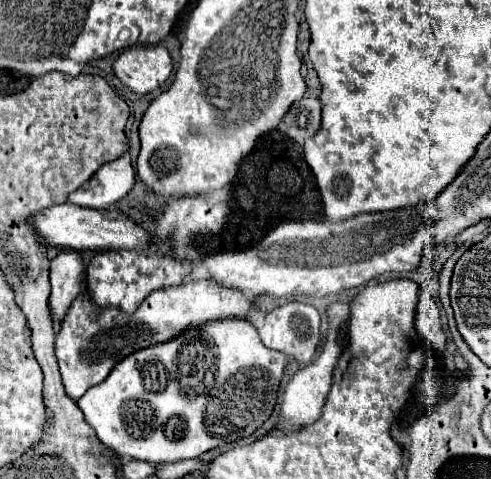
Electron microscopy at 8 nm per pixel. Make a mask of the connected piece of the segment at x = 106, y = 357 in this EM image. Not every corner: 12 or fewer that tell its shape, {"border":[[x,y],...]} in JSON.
{"border":[[205,279],[151,293],[133,315],[83,291],[55,341],[77,401],[115,363],[253,301]]}

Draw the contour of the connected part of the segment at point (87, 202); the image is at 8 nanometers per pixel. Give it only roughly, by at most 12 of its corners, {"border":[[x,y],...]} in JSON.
{"border":[[129,153],[105,163],[69,203],[109,209],[135,183]]}

